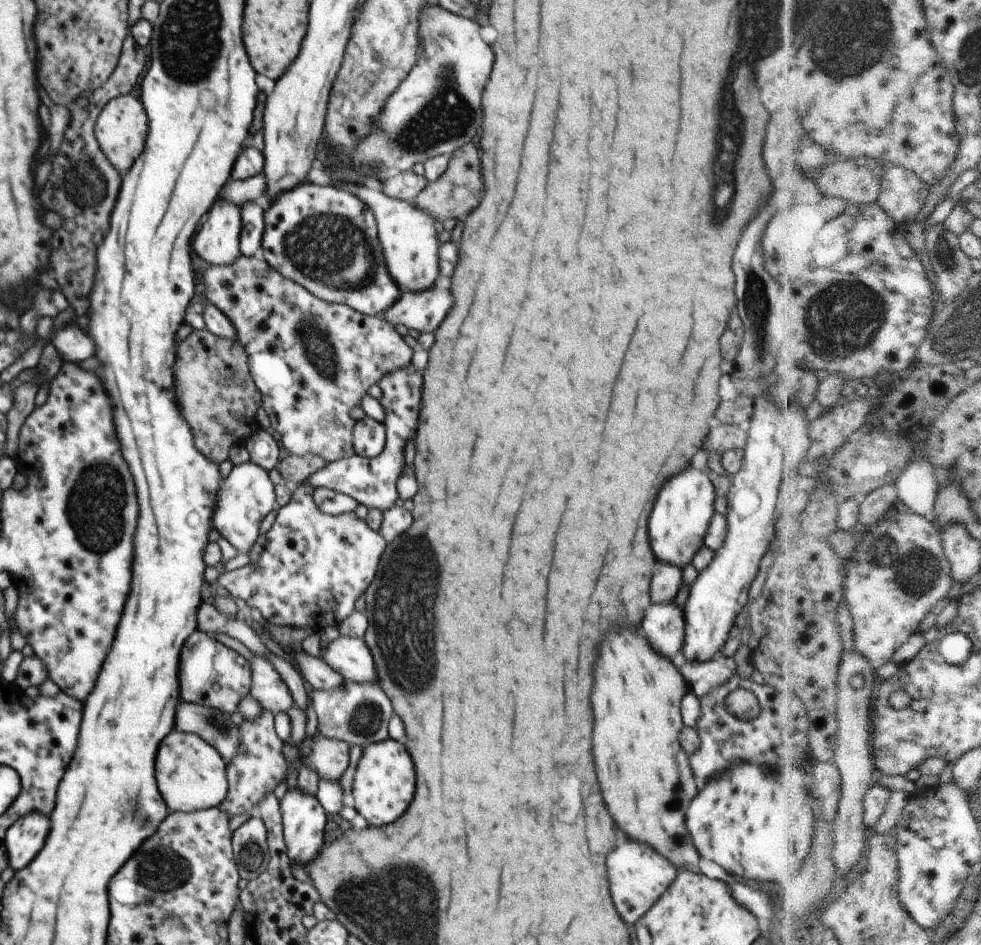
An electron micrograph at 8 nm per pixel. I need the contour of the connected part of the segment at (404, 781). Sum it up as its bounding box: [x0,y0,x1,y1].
[349,739,416,826]

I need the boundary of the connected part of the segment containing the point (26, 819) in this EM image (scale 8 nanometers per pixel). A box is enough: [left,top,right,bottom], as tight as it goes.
[3,814,50,870]

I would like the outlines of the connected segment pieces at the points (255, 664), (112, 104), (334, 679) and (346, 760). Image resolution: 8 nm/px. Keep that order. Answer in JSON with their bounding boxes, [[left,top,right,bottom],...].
[[248,654,294,714],[94,95,148,174],[293,649,345,690],[299,733,350,780]]

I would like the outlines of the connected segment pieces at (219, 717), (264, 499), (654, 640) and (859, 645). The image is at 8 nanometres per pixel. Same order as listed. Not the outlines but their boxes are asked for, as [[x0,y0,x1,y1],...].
[[176,702,240,764],[212,462,278,555],[642,604,686,660],[845,512,957,671]]

